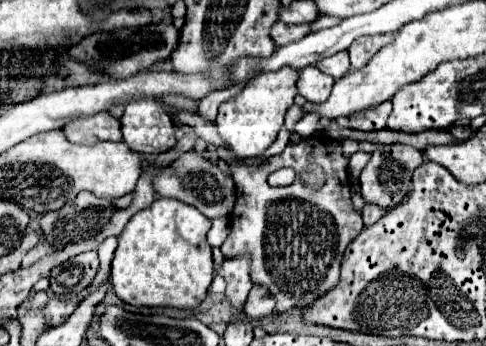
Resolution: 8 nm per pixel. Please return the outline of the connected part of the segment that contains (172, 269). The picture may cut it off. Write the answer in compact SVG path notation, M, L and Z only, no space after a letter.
M158 198L150 208L136 212L122 234L118 236L118 248L112 260L110 282L118 298L132 306L174 306L174 308L196 308L208 292L214 278L212 248L206 242L206 232L212 222L194 206L172 198Z

